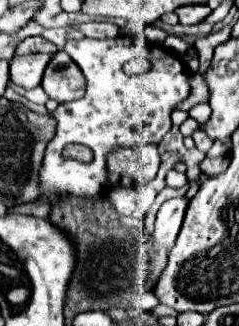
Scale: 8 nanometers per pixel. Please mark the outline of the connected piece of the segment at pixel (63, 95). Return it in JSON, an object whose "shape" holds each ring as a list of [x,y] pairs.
{"shape":[[[56,52],[46,66],[42,84],[46,94],[56,102],[72,102],[84,96],[86,80],[82,70],[70,60],[66,52]]]}

